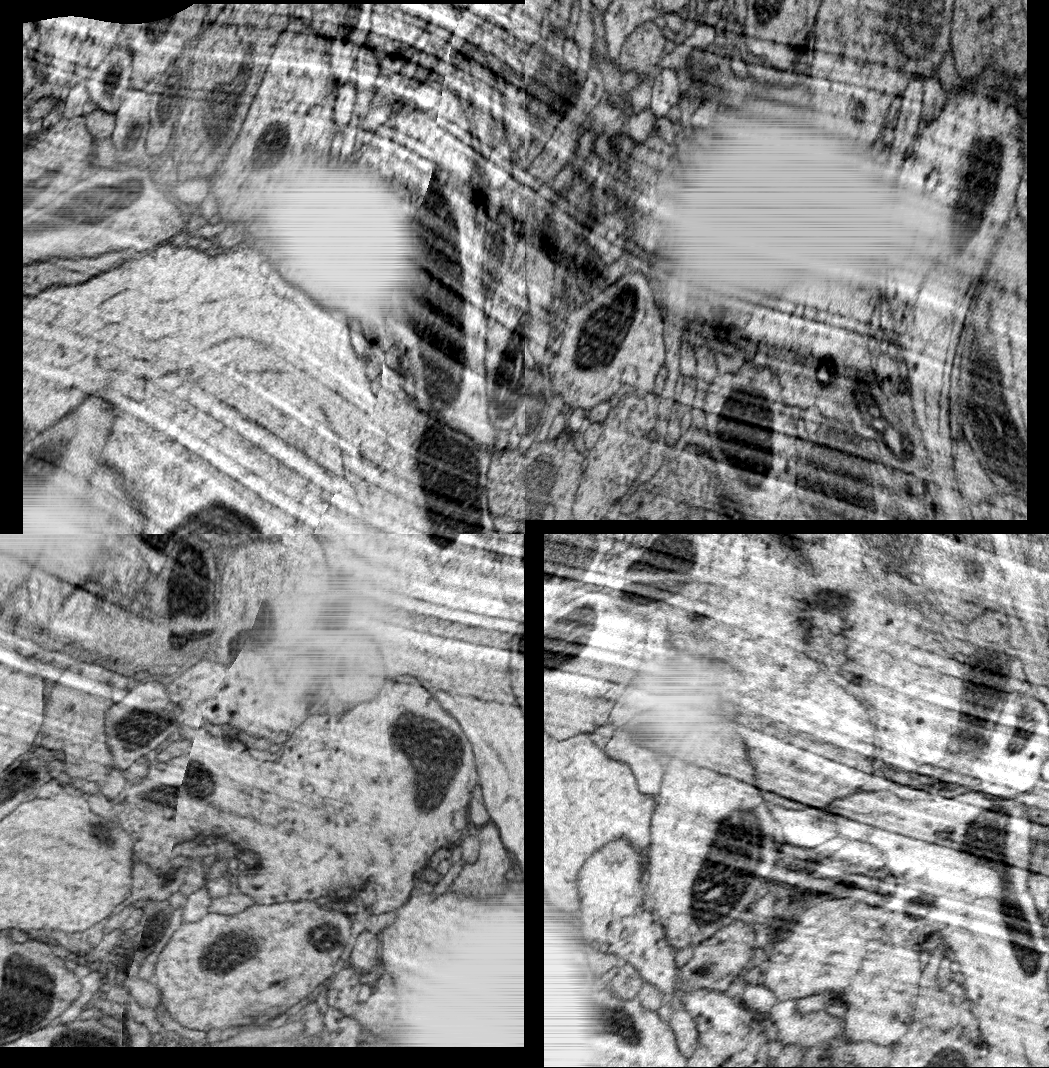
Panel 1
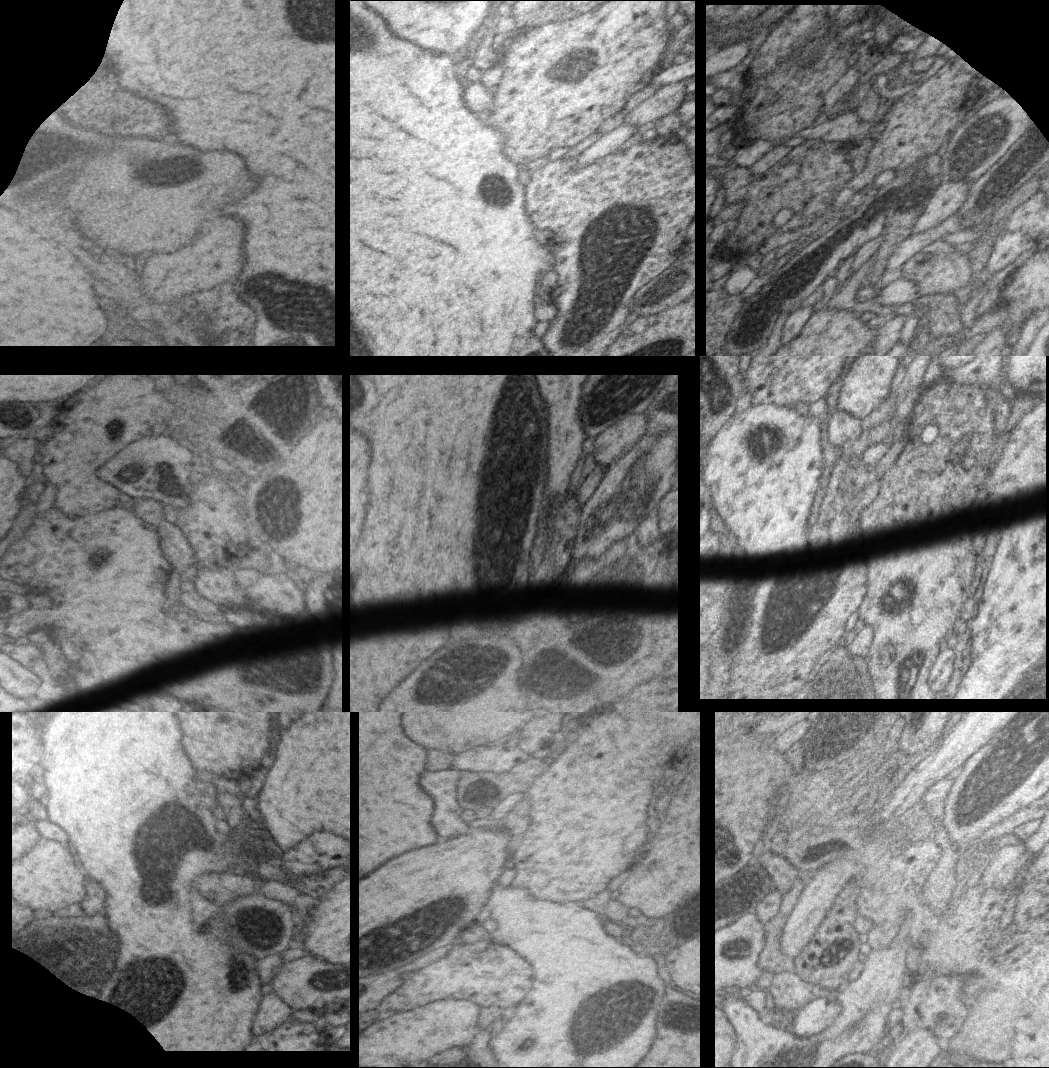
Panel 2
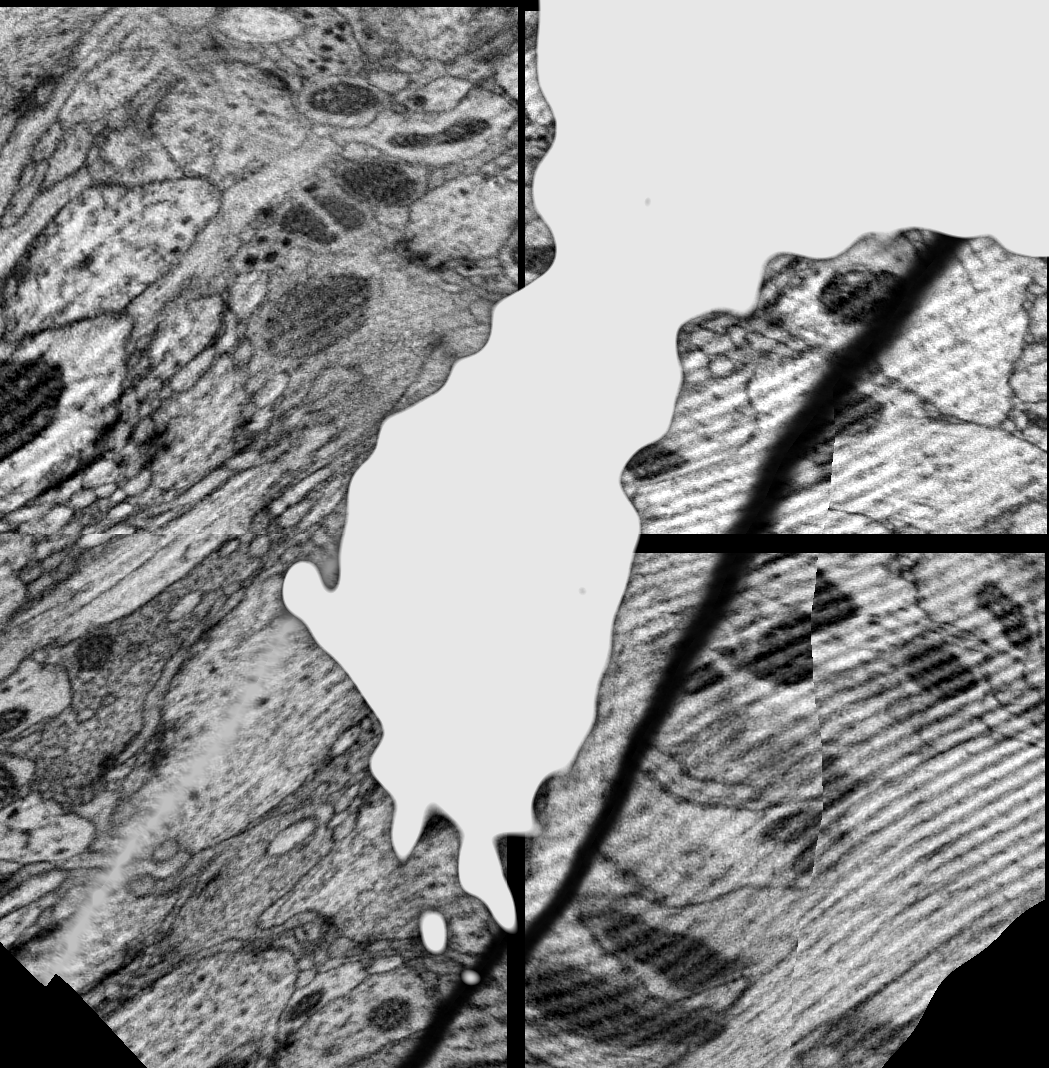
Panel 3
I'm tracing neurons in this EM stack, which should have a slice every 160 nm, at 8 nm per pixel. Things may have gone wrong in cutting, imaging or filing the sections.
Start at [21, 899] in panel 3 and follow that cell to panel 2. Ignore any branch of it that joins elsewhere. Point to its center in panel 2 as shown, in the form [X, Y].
[949, 195]

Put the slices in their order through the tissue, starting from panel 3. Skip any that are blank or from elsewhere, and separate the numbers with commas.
3, 1, 2

